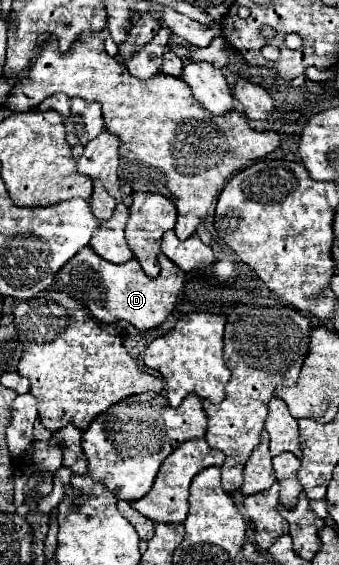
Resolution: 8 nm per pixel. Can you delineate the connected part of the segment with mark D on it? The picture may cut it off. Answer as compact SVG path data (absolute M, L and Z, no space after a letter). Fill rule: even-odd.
M87 245L61 267L57 279L63 281L67 287L73 287L73 293L81 297L81 303L91 311L91 315L97 321L101 323L129 321L137 329L151 329L161 325L173 311L185 279L185 273L163 253L158 255L158 261L159 277L151 279L143 273L137 259L131 259L123 265L115 265L105 261L91 249L91 245Z

